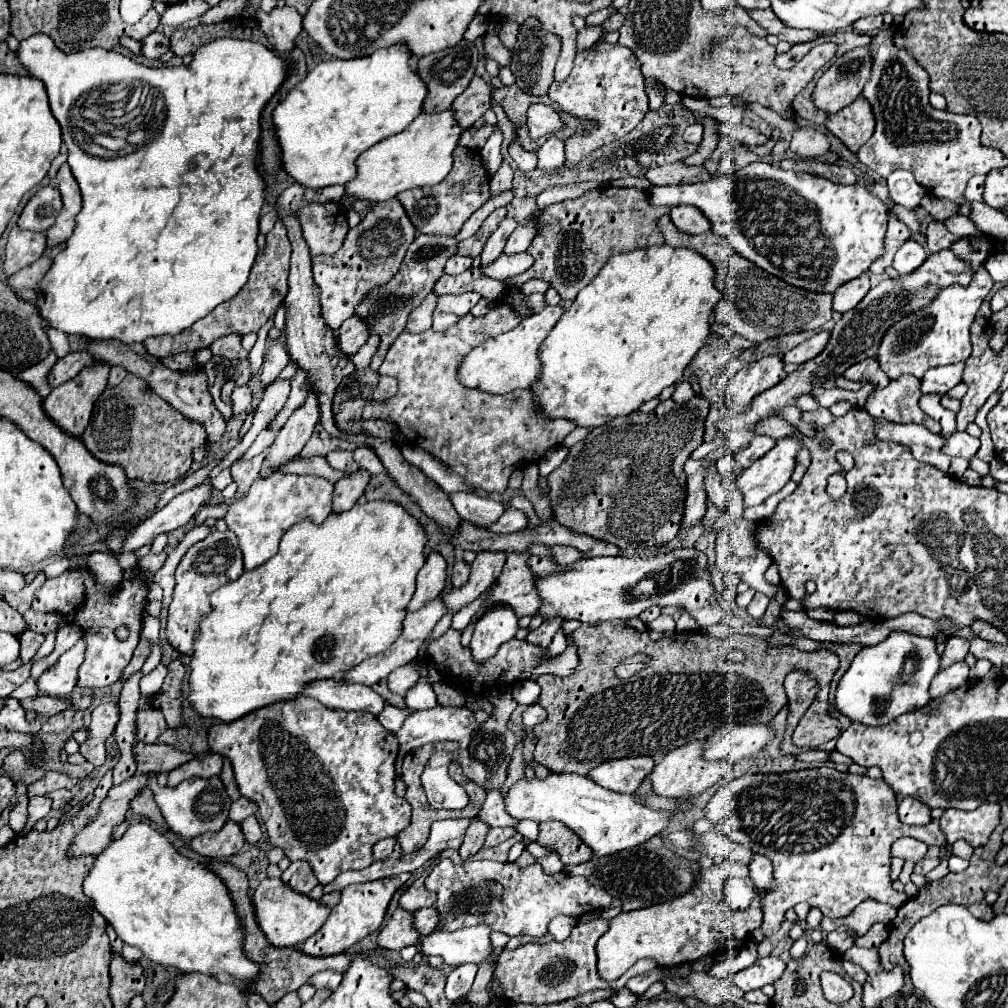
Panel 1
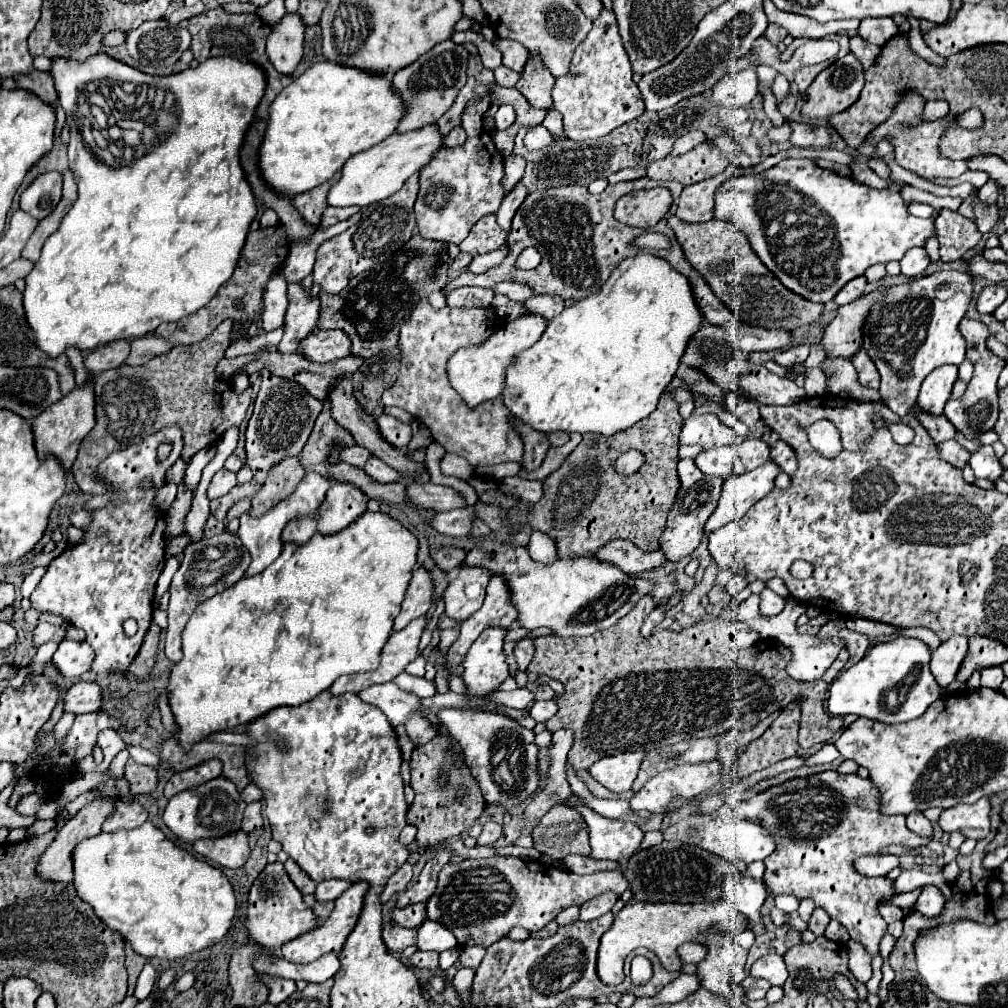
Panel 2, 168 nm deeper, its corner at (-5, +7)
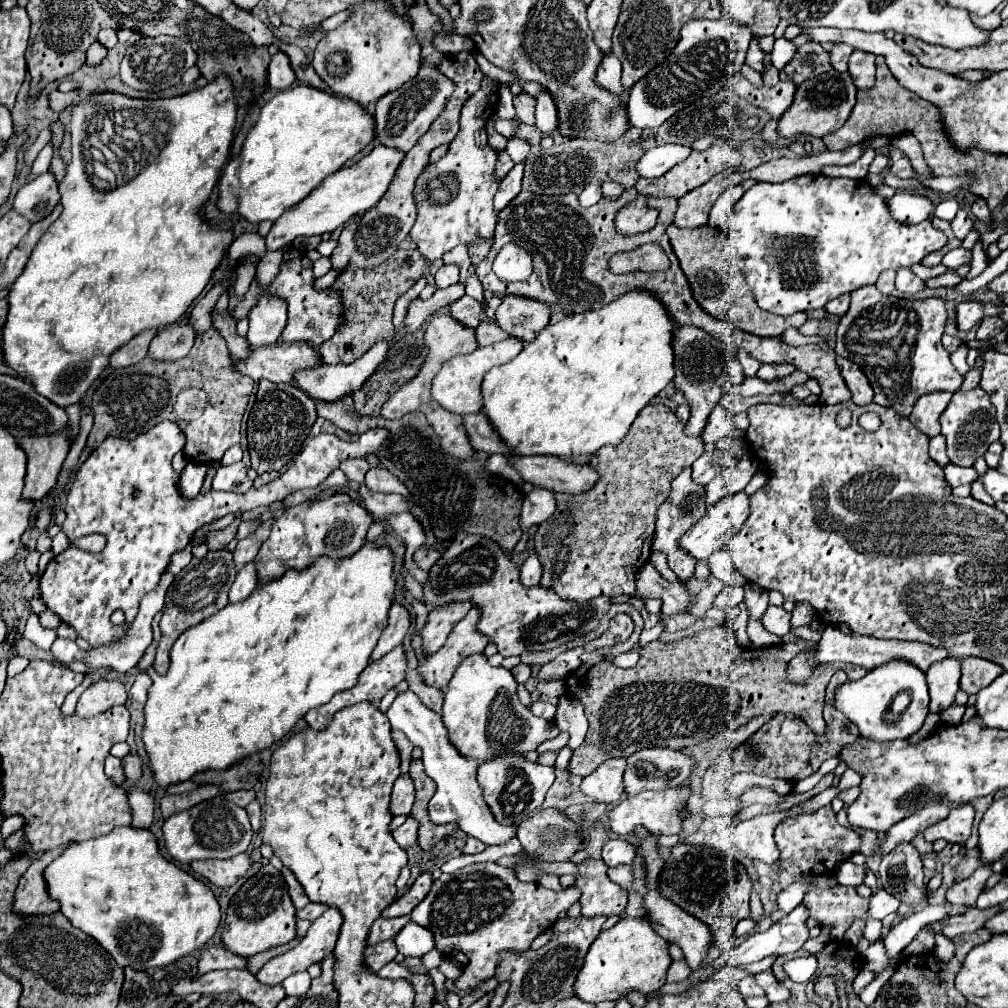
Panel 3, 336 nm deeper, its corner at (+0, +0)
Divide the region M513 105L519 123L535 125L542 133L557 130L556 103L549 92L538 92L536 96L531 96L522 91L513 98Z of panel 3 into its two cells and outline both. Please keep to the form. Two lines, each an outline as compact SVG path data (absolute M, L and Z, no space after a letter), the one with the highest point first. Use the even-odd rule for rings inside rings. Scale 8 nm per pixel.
M522 91L519 96L515 96L513 98L513 105L515 108L515 117L518 118L519 123L521 122L528 126L535 125L535 96L531 96L530 94Z
M549 92L536 94L535 126L543 133L557 130L556 103Z

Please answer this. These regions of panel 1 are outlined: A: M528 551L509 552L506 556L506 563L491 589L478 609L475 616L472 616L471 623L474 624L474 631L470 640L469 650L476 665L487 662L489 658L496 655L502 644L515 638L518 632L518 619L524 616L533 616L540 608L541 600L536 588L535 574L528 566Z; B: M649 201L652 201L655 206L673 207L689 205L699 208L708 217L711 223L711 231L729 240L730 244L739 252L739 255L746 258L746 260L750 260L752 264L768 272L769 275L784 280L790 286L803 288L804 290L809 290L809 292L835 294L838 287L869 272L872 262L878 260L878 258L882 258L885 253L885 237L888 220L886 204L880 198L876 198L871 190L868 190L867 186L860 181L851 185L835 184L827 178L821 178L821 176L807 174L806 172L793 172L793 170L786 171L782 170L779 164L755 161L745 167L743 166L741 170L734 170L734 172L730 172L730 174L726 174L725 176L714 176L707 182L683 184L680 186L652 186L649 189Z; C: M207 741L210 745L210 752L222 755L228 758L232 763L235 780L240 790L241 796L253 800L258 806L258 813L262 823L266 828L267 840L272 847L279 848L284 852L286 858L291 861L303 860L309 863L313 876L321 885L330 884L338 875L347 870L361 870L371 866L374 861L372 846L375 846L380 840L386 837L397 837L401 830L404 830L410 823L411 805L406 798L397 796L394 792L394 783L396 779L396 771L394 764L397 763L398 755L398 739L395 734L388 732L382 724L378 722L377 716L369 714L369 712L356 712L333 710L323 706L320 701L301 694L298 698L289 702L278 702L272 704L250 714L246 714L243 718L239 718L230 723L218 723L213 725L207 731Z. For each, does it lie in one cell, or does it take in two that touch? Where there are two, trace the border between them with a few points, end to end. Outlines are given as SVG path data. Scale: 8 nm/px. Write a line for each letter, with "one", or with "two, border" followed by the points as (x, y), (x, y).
A: two, border (518, 618), (507, 605), (500, 604), (488, 610), (474, 624)
B: one
C: one

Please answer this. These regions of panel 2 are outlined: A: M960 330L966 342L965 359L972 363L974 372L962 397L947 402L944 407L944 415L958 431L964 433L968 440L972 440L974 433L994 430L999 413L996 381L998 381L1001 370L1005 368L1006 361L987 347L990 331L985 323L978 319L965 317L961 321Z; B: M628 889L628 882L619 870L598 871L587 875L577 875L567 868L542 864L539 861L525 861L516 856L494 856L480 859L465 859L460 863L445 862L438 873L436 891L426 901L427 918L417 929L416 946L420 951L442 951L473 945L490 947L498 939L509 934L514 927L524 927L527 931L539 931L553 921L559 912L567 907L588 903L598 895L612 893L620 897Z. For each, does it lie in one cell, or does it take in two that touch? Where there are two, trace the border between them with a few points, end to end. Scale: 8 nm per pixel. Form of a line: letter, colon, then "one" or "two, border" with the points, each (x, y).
A: one
B: two, border (426, 919), (436, 920), (446, 926), (456, 937), (460, 947)

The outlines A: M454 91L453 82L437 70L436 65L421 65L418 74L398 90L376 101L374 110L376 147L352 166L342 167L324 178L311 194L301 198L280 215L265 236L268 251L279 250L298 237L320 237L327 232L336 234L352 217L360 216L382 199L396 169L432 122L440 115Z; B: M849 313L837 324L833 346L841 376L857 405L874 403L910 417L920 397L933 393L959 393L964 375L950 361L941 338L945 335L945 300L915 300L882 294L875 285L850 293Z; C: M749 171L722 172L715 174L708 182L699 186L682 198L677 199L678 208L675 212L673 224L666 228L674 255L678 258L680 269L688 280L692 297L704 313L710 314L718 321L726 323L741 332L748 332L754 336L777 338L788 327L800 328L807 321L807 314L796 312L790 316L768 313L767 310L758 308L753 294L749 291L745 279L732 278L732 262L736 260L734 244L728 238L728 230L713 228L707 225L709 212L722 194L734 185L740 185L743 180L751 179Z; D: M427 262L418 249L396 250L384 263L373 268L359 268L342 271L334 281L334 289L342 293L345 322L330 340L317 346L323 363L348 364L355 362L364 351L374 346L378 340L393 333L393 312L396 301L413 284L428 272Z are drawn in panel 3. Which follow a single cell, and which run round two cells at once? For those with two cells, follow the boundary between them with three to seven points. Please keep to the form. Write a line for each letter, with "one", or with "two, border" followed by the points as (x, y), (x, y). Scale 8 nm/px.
A: two, border (377, 143), (391, 147), (405, 152)
B: two, border (837, 357), (844, 356), (860, 368), (872, 388), (873, 400)
C: two, border (673, 223), (680, 227), (706, 225)
D: one

